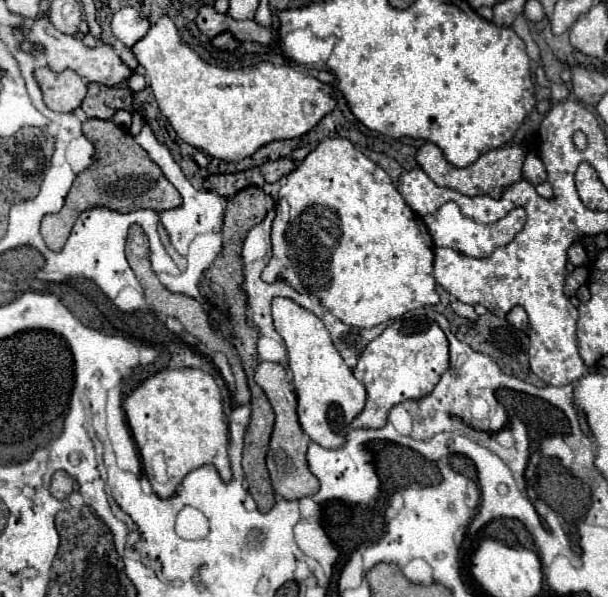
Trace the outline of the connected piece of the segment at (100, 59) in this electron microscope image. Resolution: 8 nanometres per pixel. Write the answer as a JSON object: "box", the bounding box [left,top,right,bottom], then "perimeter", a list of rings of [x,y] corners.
{"box":[20,17,134,87],"perimeter":[[[40,17],[40,19],[34,19],[34,21],[28,21],[24,27],[20,27],[20,31],[28,29],[28,35],[26,39],[40,45],[44,51],[34,51],[36,57],[42,55],[42,59],[46,61],[46,65],[54,71],[64,71],[64,69],[72,69],[76,71],[80,77],[92,81],[92,83],[102,83],[102,85],[108,85],[108,87],[116,87],[116,85],[122,85],[124,81],[130,79],[130,75],[134,73],[112,49],[112,45],[104,43],[98,39],[96,47],[86,47],[80,39],[76,37],[70,37],[70,35],[64,35],[60,33],[46,17]]]}

